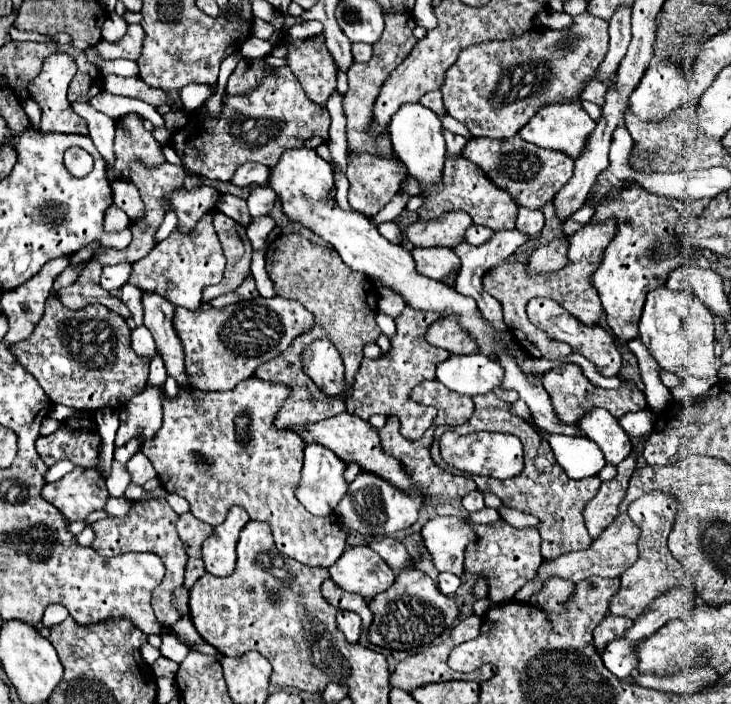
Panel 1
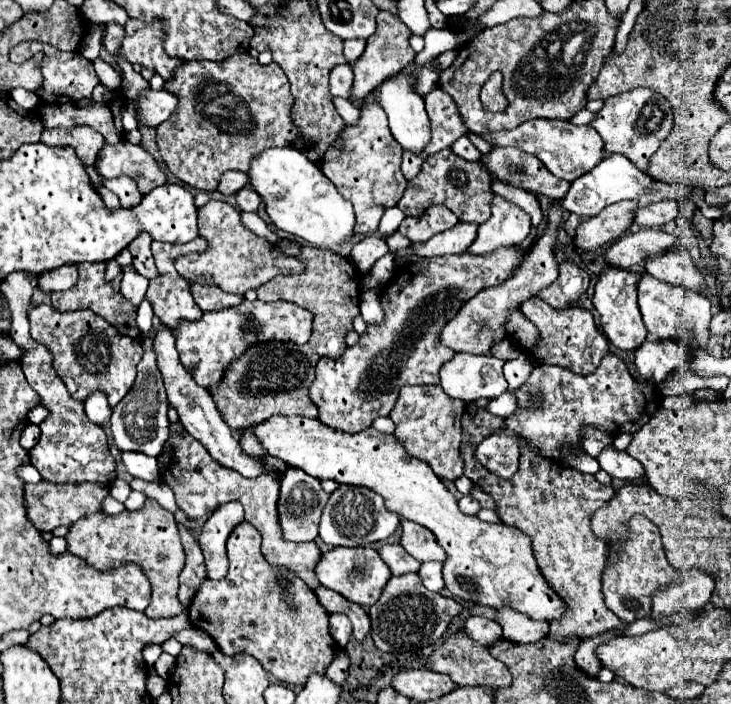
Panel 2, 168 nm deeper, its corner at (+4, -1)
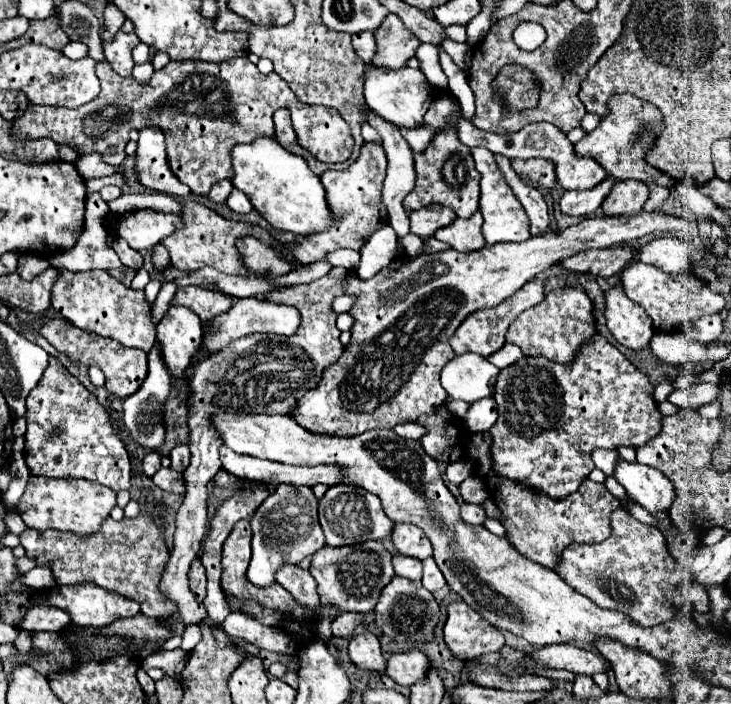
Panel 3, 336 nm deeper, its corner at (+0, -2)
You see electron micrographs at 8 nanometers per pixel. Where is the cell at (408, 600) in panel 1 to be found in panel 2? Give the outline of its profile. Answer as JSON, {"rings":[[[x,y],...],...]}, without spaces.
{"rings":[[[417,574],[391,576],[391,580],[385,584],[381,592],[381,598],[369,610],[371,638],[375,646],[383,652],[391,652],[391,654],[415,652],[439,642],[451,618],[461,610],[463,608],[453,598],[425,590]]]}

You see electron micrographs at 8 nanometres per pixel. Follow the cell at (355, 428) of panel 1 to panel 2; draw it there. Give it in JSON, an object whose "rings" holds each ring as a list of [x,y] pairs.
{"rings":[[[271,416],[251,426],[251,432],[269,456],[281,458],[291,468],[299,468],[317,480],[365,486],[383,496],[389,512],[429,528],[447,554],[443,562],[443,580],[453,596],[493,610],[507,606],[531,620],[543,622],[557,620],[565,614],[565,602],[547,584],[535,564],[529,538],[503,522],[487,524],[477,516],[463,514],[455,504],[455,496],[433,474],[431,466],[411,456],[393,434],[387,436],[375,428],[367,428],[359,434],[345,434],[319,420],[301,416]]]}

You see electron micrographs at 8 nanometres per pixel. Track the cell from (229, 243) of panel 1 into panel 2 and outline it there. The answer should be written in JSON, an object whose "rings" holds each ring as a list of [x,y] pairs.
{"rings":[[[209,200],[197,210],[199,216],[199,236],[207,240],[207,250],[201,254],[185,254],[175,260],[175,270],[187,282],[215,284],[231,294],[245,294],[247,290],[257,290],[275,276],[285,274],[303,274],[305,264],[299,258],[289,258],[275,250],[273,244],[255,236],[249,228],[243,226],[239,212],[221,200]]]}

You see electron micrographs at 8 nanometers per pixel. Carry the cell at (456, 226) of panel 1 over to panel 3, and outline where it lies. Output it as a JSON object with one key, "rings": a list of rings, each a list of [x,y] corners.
{"rings":[[[429,205],[419,211],[411,211],[409,219],[411,219],[411,233],[419,235],[421,239],[429,239],[437,229],[447,227],[457,217],[453,215],[453,211],[449,211],[449,207]]]}

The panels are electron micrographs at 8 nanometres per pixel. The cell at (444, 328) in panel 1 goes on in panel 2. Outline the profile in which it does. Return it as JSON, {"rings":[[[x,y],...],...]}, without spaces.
{"rings":[[[557,200],[549,208],[549,226],[547,226],[545,234],[531,248],[531,252],[527,254],[527,260],[521,264],[521,270],[517,270],[517,274],[509,282],[505,282],[501,286],[495,286],[495,288],[489,288],[489,290],[483,290],[481,294],[477,294],[477,298],[471,298],[459,310],[459,314],[443,328],[441,344],[449,346],[455,352],[489,354],[491,346],[507,336],[505,334],[505,322],[509,318],[509,312],[519,310],[523,302],[537,296],[543,288],[547,288],[549,284],[553,284],[557,280],[555,244],[557,244],[557,232],[559,232],[559,224],[561,224],[561,214],[563,214],[563,206]]]}

